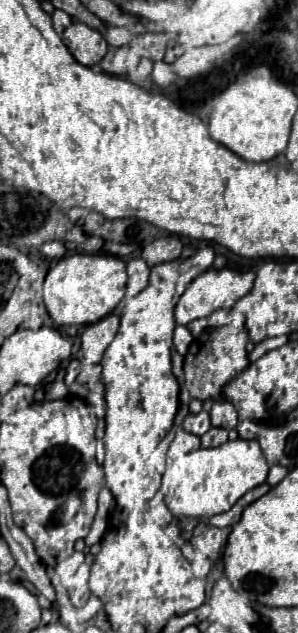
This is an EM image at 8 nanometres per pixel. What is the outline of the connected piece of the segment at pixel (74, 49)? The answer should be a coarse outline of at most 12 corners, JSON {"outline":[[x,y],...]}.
{"outline":[[82,22],[64,30],[64,44],[82,66],[98,66],[108,52],[100,30]]}

